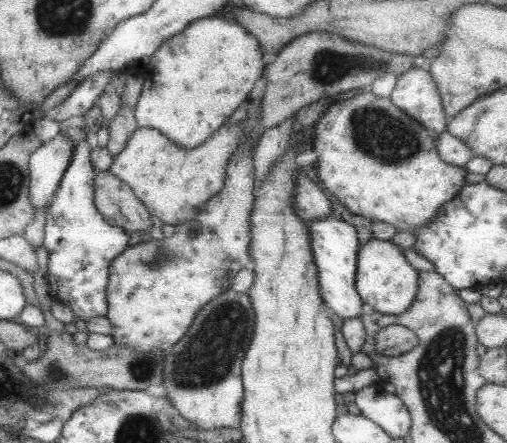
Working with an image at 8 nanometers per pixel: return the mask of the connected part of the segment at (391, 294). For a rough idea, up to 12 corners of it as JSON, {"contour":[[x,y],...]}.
{"contour":[[372,238],[359,248],[356,291],[368,310],[412,306],[419,270],[401,247]]}

